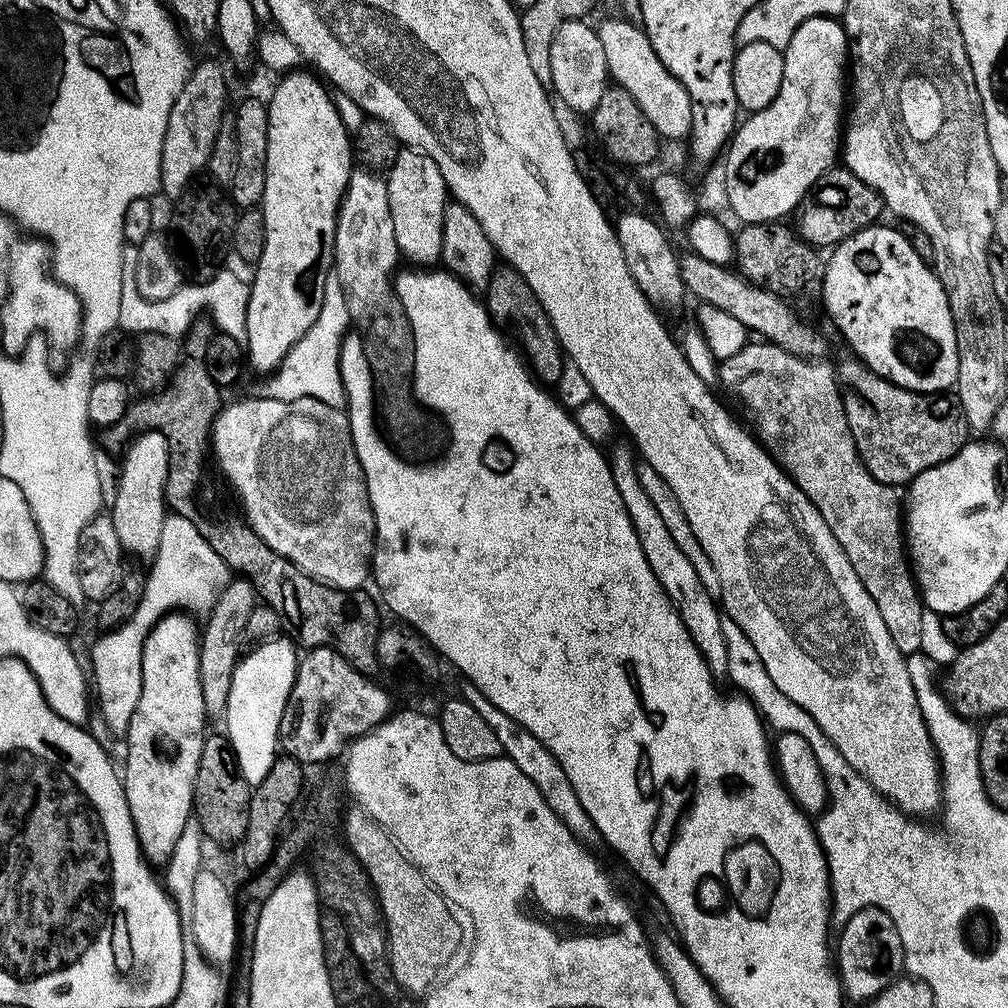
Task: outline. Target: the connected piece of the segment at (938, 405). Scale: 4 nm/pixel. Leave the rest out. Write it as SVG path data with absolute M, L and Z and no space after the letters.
M863 360L835 361L836 378L842 389L844 413L850 426L850 434L854 438L854 446L870 474L878 478L878 482L893 486L911 485L918 474L946 462L954 454L958 454L969 443L968 423L960 401L955 395L944 392L915 392L909 388L898 386L877 372L872 371Z

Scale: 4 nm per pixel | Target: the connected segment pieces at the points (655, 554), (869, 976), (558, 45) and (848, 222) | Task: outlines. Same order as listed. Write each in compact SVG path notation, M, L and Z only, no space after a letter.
M613 447L613 452L610 452L614 482L618 486L618 494L622 494L622 506L626 506L626 514L638 534L638 542L642 542L642 554L646 554L646 562L650 562L654 578L658 578L662 590L666 590L670 602L678 610L690 638L694 638L694 646L698 646L709 670L713 674L727 673L726 638L722 638L721 609L714 597L706 594L706 586L702 586L694 566L690 566L686 554L678 550L674 538L670 538L670 530L666 530L666 522L662 522L658 510L654 510L654 504L646 495L646 490L642 490L642 482L638 482L638 460L633 449L615 448Z
M877 908L858 910L839 929L840 949L835 949L834 964L838 969L840 987L849 1001L873 1000L901 975L904 968L904 947L898 938L898 926L890 922L890 914Z
M584 18L562 22L562 26L558 26L558 34L554 34L554 43L550 45L551 91L554 96L556 92L555 99L560 99L566 107L585 114L591 114L600 107L609 91L608 84L610 85L605 51L599 42L597 29L592 24L588 25L588 22Z
M833 166L828 171L823 172L818 178L818 182L814 182L814 186L804 196L799 208L794 213L794 228L800 238L807 241L808 244L815 248L835 247L840 242L854 234L858 234L863 228L871 228L877 223L876 220L880 216L880 212L885 211L884 199L882 199L872 187L866 182L862 182L862 178L858 178L852 173L851 167Z

